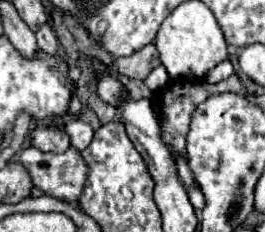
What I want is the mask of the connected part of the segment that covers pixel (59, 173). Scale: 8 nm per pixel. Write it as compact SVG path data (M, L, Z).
M29 146L21 154L21 164L29 170L37 188L69 204L81 196L87 184L87 162L73 146L61 154L45 154Z

